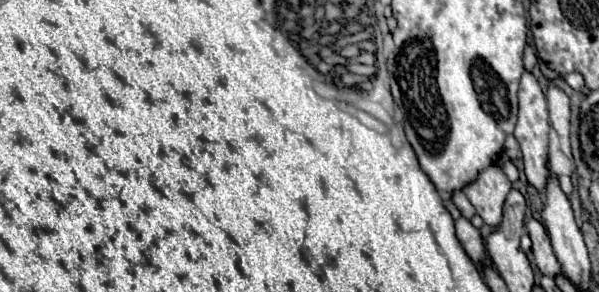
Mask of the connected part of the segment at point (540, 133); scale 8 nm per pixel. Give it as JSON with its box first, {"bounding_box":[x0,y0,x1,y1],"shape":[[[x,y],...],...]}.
{"bounding_box":[514,71,550,195],"shape":[[[524,71],[522,81],[520,81],[520,91],[518,91],[518,99],[520,99],[520,113],[518,113],[518,123],[514,129],[514,137],[522,147],[524,153],[524,173],[528,183],[538,189],[538,193],[542,195],[546,185],[548,185],[548,143],[550,143],[550,119],[548,119],[548,107],[546,107],[546,97],[540,89],[540,85],[536,83],[534,75]]]}

